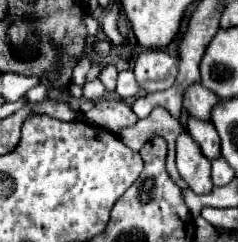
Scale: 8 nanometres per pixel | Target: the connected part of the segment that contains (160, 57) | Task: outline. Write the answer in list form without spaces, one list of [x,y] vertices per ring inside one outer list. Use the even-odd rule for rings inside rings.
[[[148,50],[140,54],[136,60],[136,80],[146,92],[158,92],[166,90],[174,84],[176,74],[178,74],[178,54],[168,54],[162,50]]]

